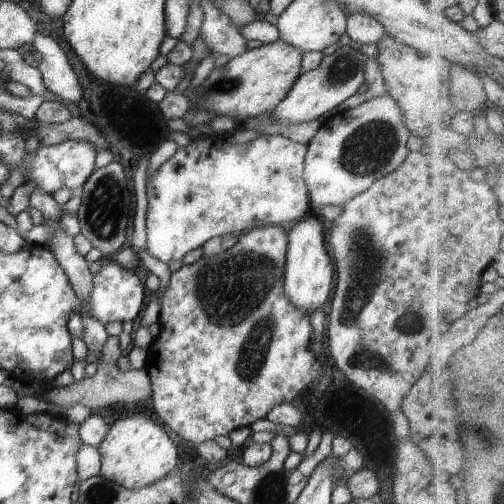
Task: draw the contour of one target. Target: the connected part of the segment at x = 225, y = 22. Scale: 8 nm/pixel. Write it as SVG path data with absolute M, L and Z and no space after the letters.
M205 4L205 18L199 26L198 38L205 42L209 53L216 57L227 55L228 59L245 51L246 41L227 16L213 6Z

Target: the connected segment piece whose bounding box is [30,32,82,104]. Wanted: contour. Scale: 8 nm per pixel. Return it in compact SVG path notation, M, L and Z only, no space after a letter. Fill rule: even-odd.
M36 32L30 46L45 89L58 100L77 104L82 96L81 80L77 79L59 44L43 32Z

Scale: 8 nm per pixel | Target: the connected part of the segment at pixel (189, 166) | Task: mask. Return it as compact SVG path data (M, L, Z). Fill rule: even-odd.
M226 135L191 139L190 144L178 147L146 181L145 252L149 256L168 265L182 260L187 252L201 247L212 237L226 233L239 236L263 224L293 226L311 212L312 205L302 178L305 145L277 135L259 136L241 145L229 145L225 140Z

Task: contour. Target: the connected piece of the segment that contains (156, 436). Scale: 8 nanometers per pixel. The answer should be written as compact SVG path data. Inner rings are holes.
M140 411L113 422L96 447L100 457L100 476L125 489L135 489L155 483L179 466L177 448L161 427Z

